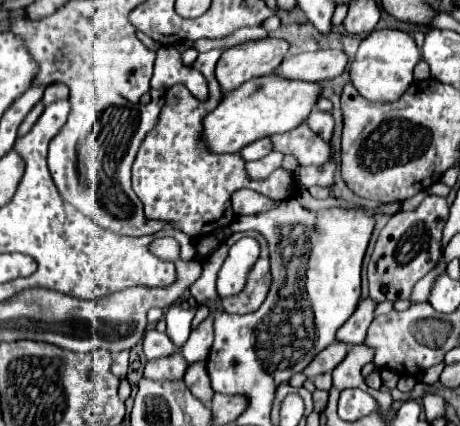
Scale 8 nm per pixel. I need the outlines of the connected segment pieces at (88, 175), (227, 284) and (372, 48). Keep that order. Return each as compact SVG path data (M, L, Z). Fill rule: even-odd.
M70 92L68 122L50 142L48 168L60 196L64 196L64 200L70 202L76 210L92 218L98 226L122 236L138 238L168 226L166 222L144 218L142 202L130 186L130 166L136 158L140 142L144 140L144 134L152 130L152 124L156 124L156 114L160 114L160 108L134 108L134 104L128 104L126 100L124 104L98 104L98 92Z
M236 246L236 250L228 252L228 258L224 260L216 281L220 298L242 292L248 272L256 264L256 260L258 260L258 254L252 254L252 250L248 250L248 246Z
M374 30L360 42L356 58L350 66L350 82L366 100L396 102L412 84L412 70L420 58L422 56L410 34L400 30Z

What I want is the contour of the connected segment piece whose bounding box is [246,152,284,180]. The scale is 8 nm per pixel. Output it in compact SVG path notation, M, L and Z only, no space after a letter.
M270 152L268 156L264 156L262 160L256 160L256 162L246 162L246 170L248 170L248 176L254 178L254 180L262 180L262 178L268 178L268 174L272 174L276 168L280 168L282 164L282 158L278 152Z

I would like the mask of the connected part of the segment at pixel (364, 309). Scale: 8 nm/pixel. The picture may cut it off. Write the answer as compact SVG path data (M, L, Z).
M364 298L360 302L360 306L356 308L356 312L350 316L350 320L338 330L336 340L354 346L354 344L362 344L366 338L366 330L374 318L374 308L376 304L372 302L372 298Z

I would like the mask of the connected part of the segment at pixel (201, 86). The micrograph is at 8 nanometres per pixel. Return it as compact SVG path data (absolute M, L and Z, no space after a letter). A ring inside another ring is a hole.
M162 46L158 50L158 58L154 64L152 88L166 90L168 86L174 86L174 84L184 84L200 100L204 100L208 94L204 76L192 66L182 64L180 52L174 46Z

